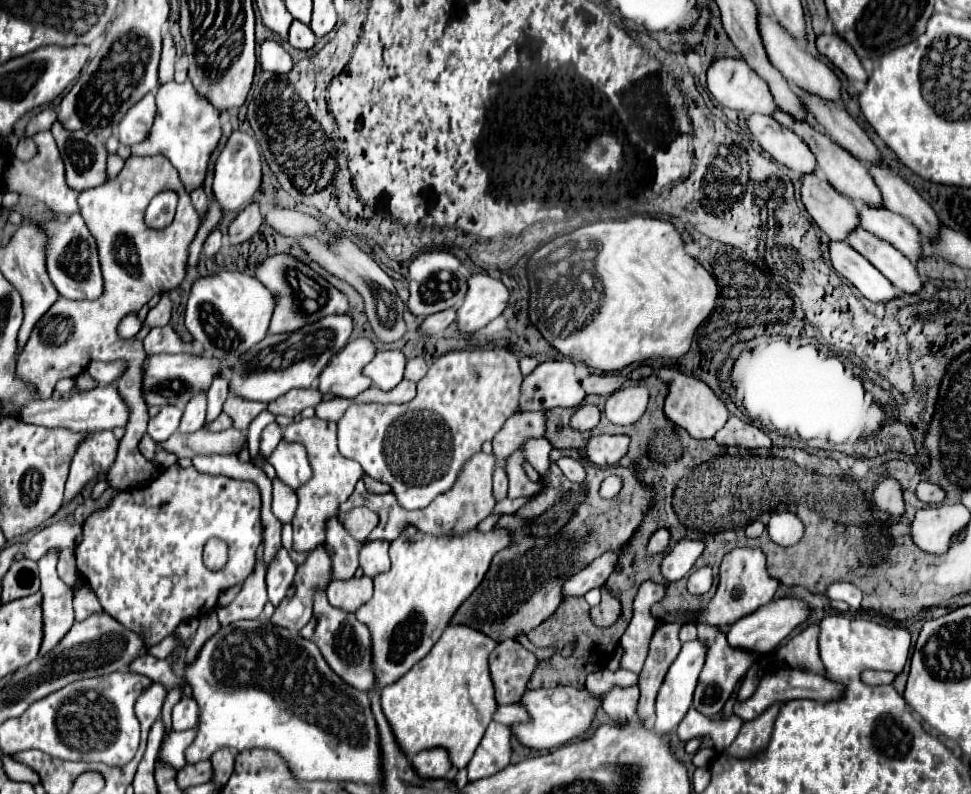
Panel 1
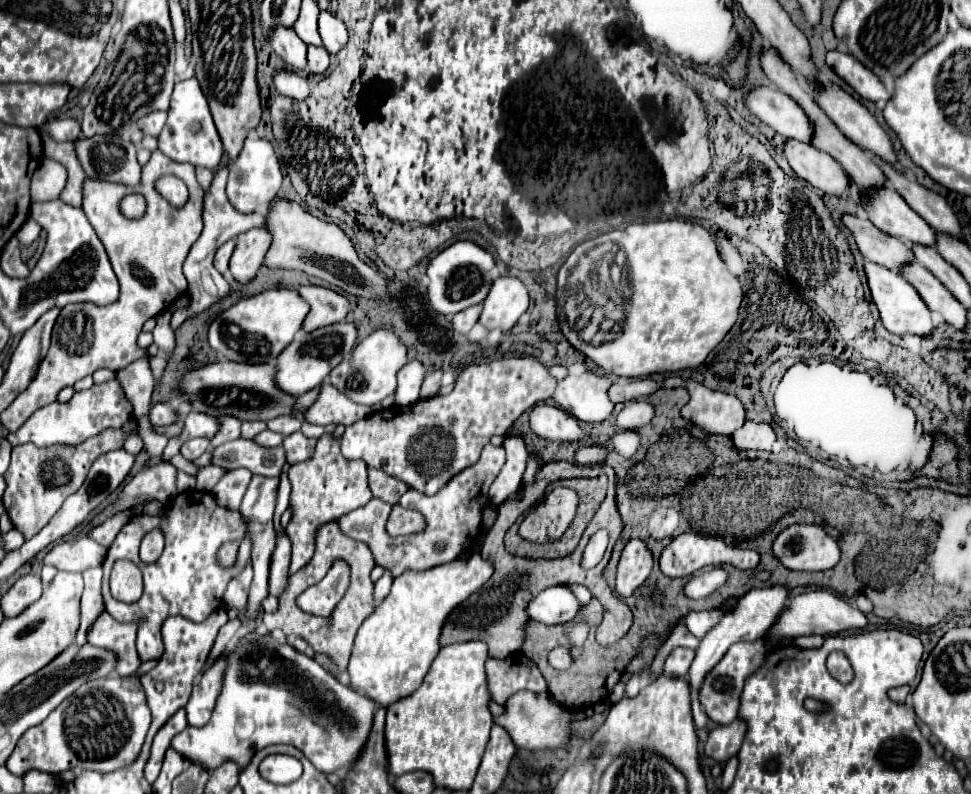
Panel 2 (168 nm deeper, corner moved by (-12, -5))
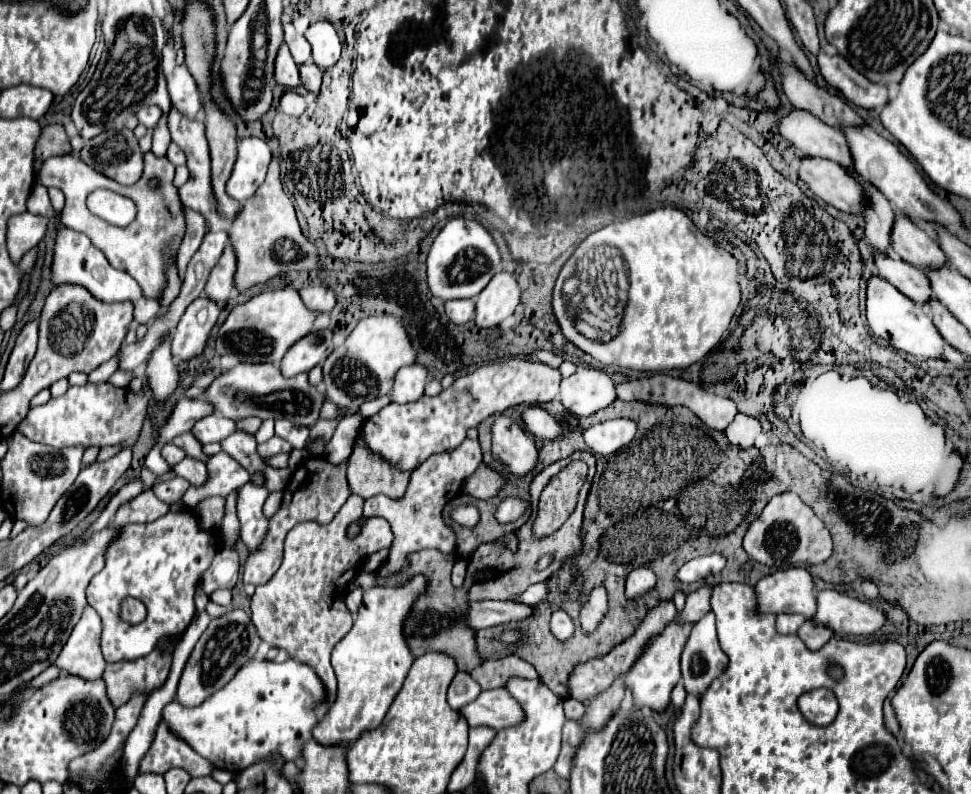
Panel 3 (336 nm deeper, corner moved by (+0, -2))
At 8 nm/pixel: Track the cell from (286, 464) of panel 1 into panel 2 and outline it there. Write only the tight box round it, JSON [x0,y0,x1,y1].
[282,432,314,464]

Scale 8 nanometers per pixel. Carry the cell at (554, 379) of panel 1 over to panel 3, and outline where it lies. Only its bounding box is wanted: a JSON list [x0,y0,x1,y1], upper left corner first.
[560,369,614,419]

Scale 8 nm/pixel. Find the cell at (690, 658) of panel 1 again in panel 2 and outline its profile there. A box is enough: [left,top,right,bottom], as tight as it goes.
[688,586,792,692]

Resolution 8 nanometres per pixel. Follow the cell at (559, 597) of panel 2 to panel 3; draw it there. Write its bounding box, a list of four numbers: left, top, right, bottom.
[466,601,536,631]

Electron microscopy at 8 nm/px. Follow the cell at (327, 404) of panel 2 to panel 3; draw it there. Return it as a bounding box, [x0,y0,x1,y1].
[320,399,340,419]

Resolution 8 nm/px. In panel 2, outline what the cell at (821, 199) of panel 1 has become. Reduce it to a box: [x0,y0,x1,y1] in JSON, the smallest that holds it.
[842,216,914,272]

